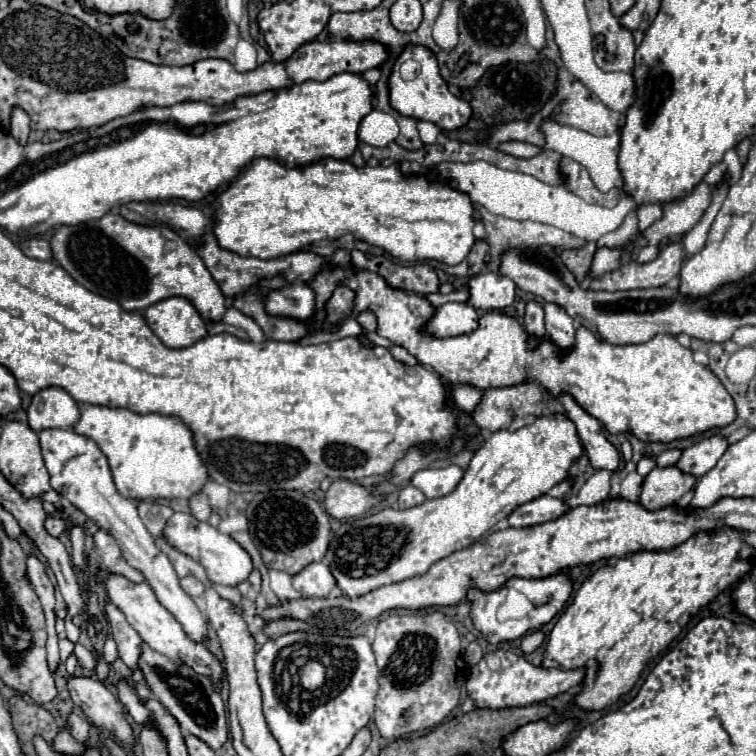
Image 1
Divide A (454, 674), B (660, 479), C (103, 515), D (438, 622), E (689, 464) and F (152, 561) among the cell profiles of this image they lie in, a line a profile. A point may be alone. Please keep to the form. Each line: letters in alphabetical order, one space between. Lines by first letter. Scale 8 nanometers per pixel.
A D
B
C F
E

